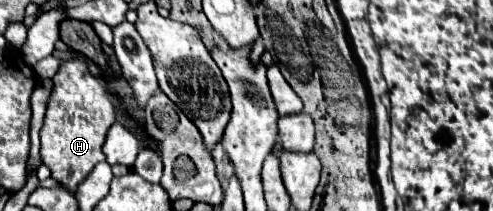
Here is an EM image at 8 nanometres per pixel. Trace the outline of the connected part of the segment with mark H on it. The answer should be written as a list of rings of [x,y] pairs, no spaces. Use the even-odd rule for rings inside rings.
[[[73,54],[71,60],[61,62],[53,76],[53,92],[41,128],[41,160],[51,168],[51,178],[61,182],[69,192],[75,192],[77,184],[93,170],[93,166],[105,160],[103,140],[115,122],[115,108],[103,80],[89,72],[83,54]]]

